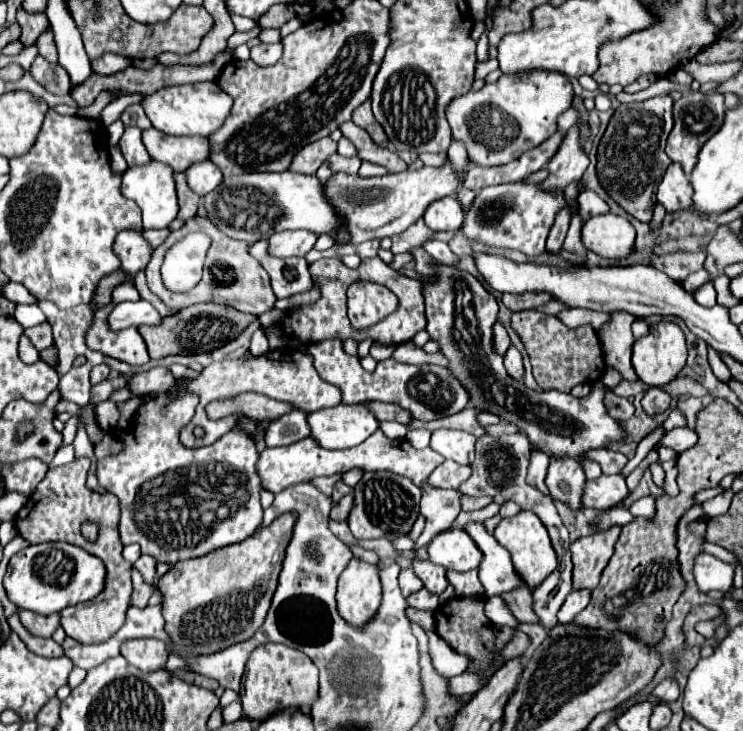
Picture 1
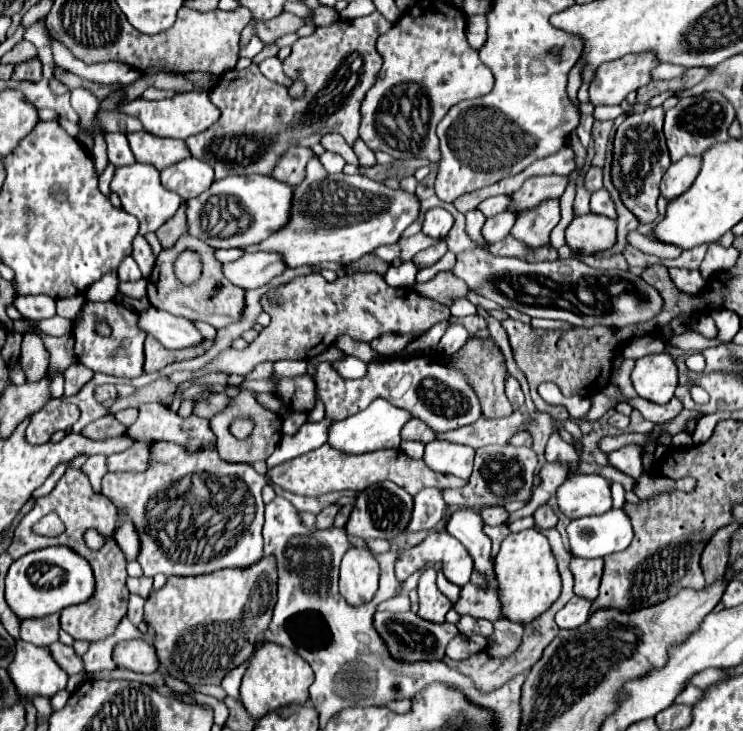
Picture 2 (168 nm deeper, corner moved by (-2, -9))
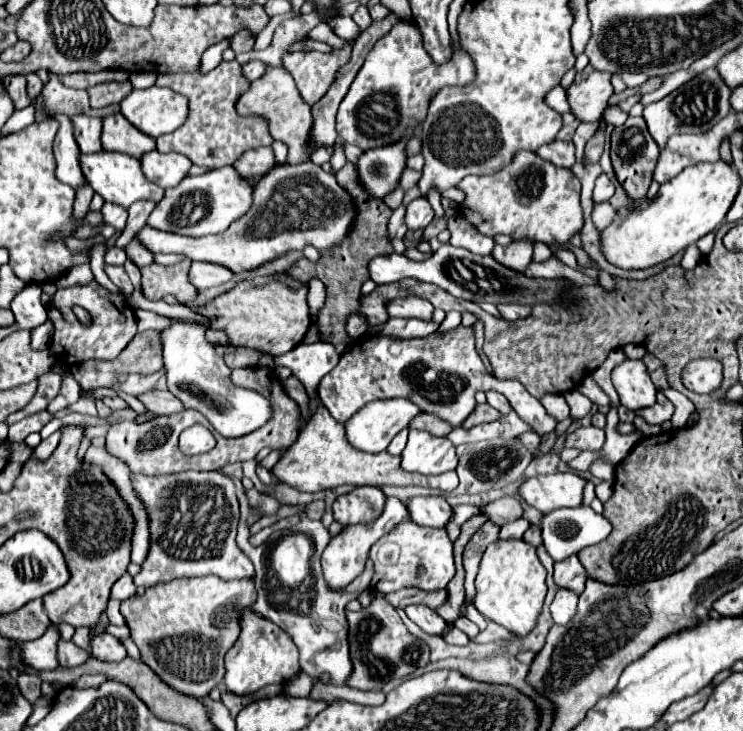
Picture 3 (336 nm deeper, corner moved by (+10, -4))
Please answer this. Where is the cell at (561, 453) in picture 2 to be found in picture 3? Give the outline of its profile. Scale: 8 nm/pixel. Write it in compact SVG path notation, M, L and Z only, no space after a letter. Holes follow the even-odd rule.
M456 327L450 333L434 333L422 339L390 339L364 335L342 357L336 369L332 369L318 387L318 395L330 415L344 423L362 405L376 399L402 397L418 405L424 413L444 417L452 427L464 423L464 419L476 407L474 395L478 391L500 391L508 397L518 417L532 425L532 429L546 437L556 429L556 421L546 413L536 397L532 397L520 381L502 381L486 373L484 363L474 347L472 327Z

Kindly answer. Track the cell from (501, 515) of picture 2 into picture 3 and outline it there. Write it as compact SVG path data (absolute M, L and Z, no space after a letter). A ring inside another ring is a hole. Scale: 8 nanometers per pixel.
M502 497L498 501L488 503L482 509L482 515L488 517L490 521L494 521L496 525L504 525L508 521L518 519L522 515L522 507L520 507L518 497Z

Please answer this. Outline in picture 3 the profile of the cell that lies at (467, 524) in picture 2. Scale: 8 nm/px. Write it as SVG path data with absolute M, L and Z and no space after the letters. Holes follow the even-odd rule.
M412 497L406 505L410 519L424 527L446 527L454 515L454 509L444 497Z

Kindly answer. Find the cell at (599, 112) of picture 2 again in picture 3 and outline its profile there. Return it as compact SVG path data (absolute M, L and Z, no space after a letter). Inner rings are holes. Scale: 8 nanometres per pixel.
M557 85L554 89L551 89L546 95L545 103L552 107L555 111L558 111L560 114L571 112L570 106L567 101L566 91Z

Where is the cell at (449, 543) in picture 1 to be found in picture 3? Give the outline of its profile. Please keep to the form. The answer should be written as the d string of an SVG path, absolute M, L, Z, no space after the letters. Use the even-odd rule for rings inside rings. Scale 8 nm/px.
M414 521L400 523L392 533L384 535L380 541L376 541L370 549L370 559L374 561L374 577L372 577L372 589L378 589L382 593L392 593L402 587L420 587L424 591L444 589L450 579L456 573L454 559L452 559L452 541L446 533L446 529L432 529L416 525ZM424 565L426 573L416 579L416 567Z

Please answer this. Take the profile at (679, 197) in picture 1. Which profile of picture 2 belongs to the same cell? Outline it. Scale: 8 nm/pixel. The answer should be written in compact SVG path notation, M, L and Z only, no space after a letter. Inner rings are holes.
M684 156L678 162L672 162L672 166L662 176L662 196L666 200L672 200L680 196L684 190L688 190L688 186L692 186L692 182L698 176L700 164L702 156Z

